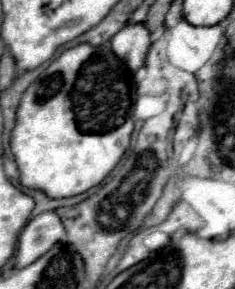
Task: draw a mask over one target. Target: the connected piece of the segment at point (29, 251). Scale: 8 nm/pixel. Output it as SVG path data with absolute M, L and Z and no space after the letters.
M42 212L32 218L18 238L18 252L16 252L16 268L24 268L32 264L40 254L46 254L56 242L62 242L66 236L64 226L56 212Z

